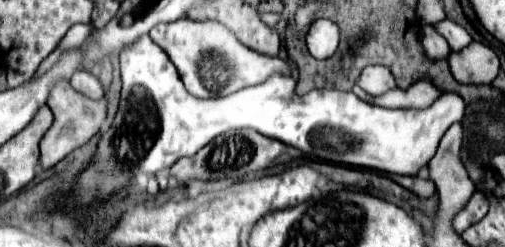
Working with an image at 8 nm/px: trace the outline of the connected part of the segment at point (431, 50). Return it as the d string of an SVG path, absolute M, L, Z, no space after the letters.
M423 26L423 32L421 32L421 44L425 48L425 54L429 58L445 58L451 48L447 44L447 40L433 28L433 26Z

